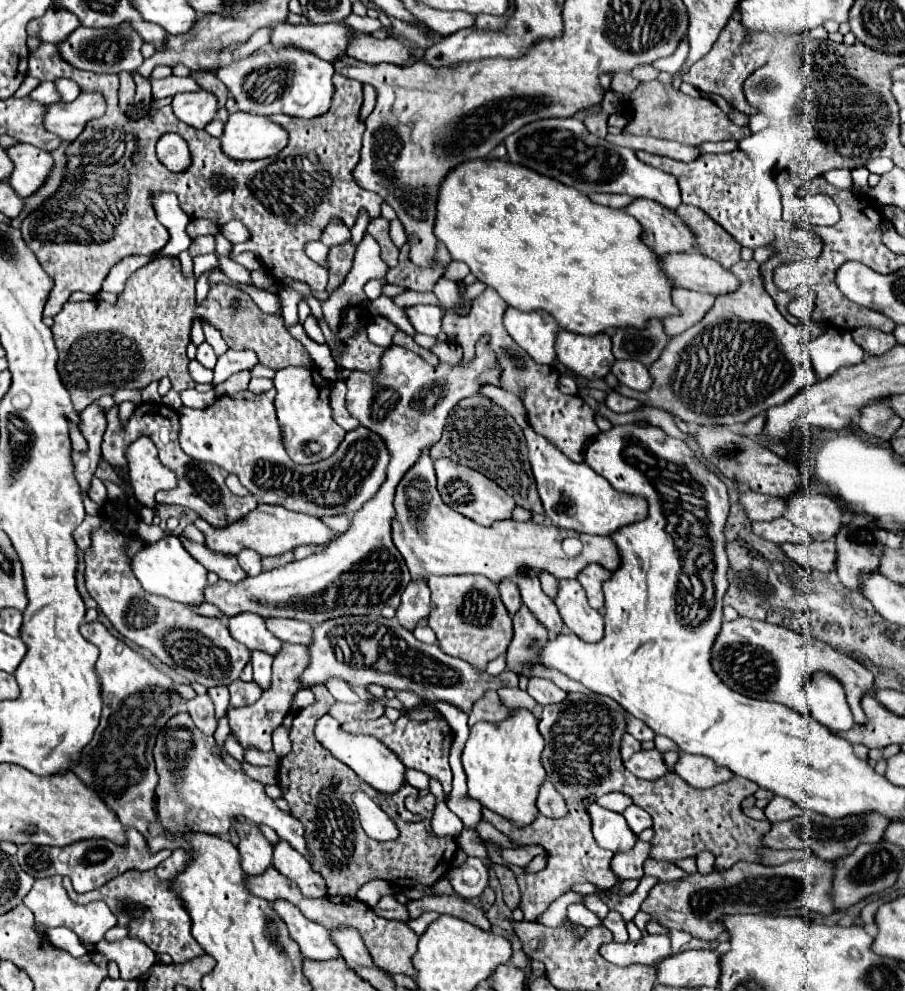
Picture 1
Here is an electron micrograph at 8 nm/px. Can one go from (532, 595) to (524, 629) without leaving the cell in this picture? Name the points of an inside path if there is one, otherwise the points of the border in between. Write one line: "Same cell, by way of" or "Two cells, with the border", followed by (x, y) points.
Two cells, with the border (522, 604), (525, 604), (531, 610), (531, 613), (542, 623), (542, 626), (546, 627), (546, 630), (548, 630), (551, 636)

